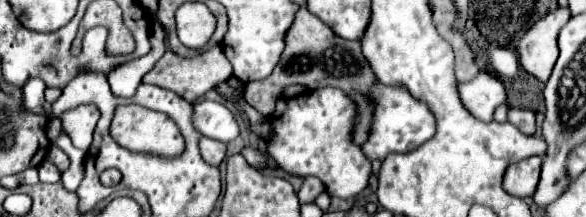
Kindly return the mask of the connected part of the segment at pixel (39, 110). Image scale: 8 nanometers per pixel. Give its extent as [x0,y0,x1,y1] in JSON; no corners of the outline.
[23,78,51,118]

